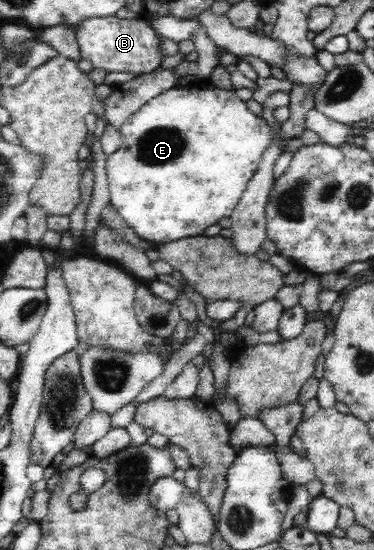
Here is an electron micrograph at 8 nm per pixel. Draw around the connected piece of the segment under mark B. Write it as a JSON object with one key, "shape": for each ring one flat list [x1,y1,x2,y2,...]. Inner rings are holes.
{"shape":[[116,16,87,19,76,26,75,31,81,60,90,61,93,69,106,70,107,74,124,72,144,75,159,69,164,61,160,53,160,37,144,17,132,21]]}

